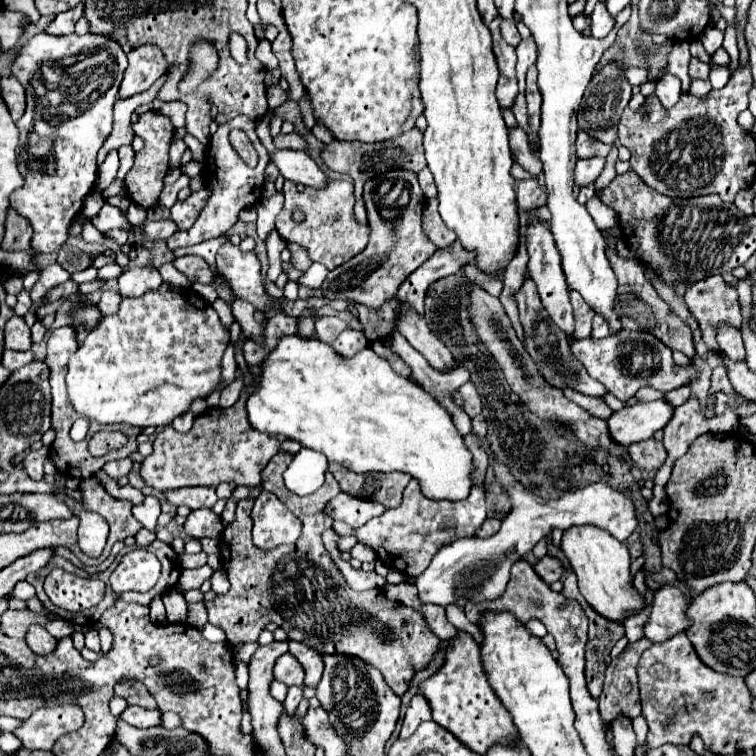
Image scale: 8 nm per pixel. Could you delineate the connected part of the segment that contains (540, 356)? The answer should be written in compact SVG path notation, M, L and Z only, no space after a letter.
M532 279L524 281L524 285L516 293L516 301L518 301L518 309L520 309L520 321L522 321L522 327L524 327L524 339L526 339L524 347L530 353L532 361L536 363L540 375L550 385L554 385L556 389L564 391L566 387L570 387L570 389L574 389L574 391L578 391L582 395L590 395L590 397L600 397L602 399L608 393L606 387L600 381L592 379L588 375L588 371L584 369L584 365L572 355L570 341L568 341L566 333L562 333L554 325L554 321L550 321L550 315L542 309L542 301L538 297L538 291L536 291L536 285L534 285Z

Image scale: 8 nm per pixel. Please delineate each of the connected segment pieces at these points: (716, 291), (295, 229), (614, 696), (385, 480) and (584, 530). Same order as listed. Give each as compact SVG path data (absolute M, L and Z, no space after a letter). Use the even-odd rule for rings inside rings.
M722 275L706 277L702 281L692 283L684 299L692 311L692 315L698 319L702 329L702 339L712 351L720 351L720 345L716 341L716 333L720 325L732 325L736 329L742 329L742 315L738 309L738 295L734 287L728 287Z
M330 179L324 189L306 187L304 193L298 193L292 181L284 181L284 207L276 217L276 231L284 241L302 245L308 251L308 257L322 263L328 271L358 255L366 247L370 235L370 227L354 219L354 183L340 179ZM294 207L306 213L302 223L294 223L290 219Z
M646 639L630 643L622 651L622 655L612 659L612 663L608 665L602 695L598 699L600 715L602 715L604 723L610 725L618 715L626 715L628 719L634 719L642 713L640 711L636 667L638 667L640 655L650 645L652 643Z
M330 463L328 471L334 473L342 491L354 497L362 497L368 501L378 501L388 509L398 507L402 501L402 491L408 485L408 477L404 473L368 473L358 475L354 471L346 471L338 463Z
M594 525L570 527L562 537L562 551L566 553L572 571L578 577L578 589L588 605L608 621L624 623L632 613L644 607L644 597L634 589L630 573L630 553L624 543L608 537L604 529Z

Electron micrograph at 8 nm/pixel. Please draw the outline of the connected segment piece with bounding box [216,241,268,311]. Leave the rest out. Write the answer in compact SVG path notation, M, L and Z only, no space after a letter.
M226 241L216 253L216 269L238 297L250 301L260 311L268 309L268 295L260 279L260 261L254 253L244 253L238 245Z

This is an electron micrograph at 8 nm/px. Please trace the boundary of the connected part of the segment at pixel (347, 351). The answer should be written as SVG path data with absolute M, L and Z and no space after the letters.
M342 331L342 333L338 335L338 339L332 343L332 347L334 347L334 351L336 351L338 355L342 355L342 357L352 357L352 355L356 355L358 351L362 351L364 347L368 347L368 343L366 343L364 333L360 333L360 331Z

